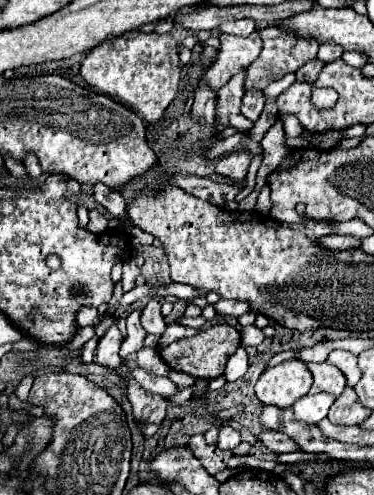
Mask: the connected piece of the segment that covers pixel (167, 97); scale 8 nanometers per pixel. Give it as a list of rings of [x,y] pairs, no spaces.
[[[131,32],[95,46],[81,62],[81,76],[89,86],[139,112],[147,122],[157,122],[177,94],[179,50],[171,34]]]

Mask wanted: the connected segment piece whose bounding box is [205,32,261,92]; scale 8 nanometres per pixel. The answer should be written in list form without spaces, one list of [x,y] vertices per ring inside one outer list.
[[[253,32],[245,38],[223,34],[217,58],[205,70],[205,82],[209,84],[209,88],[213,88],[213,92],[219,92],[221,86],[227,84],[229,78],[235,76],[239,70],[247,68],[253,62],[253,58],[259,56],[259,52],[259,32]]]

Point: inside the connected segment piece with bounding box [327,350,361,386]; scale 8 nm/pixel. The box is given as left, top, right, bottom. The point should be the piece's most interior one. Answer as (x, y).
(346, 362)

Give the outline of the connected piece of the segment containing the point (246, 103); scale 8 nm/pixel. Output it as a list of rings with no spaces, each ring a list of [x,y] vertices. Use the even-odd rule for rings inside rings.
[[[251,88],[245,92],[243,96],[243,102],[241,102],[241,114],[245,118],[249,118],[251,122],[257,122],[261,110],[265,106],[265,98],[263,98],[263,92],[257,90],[257,88]]]

